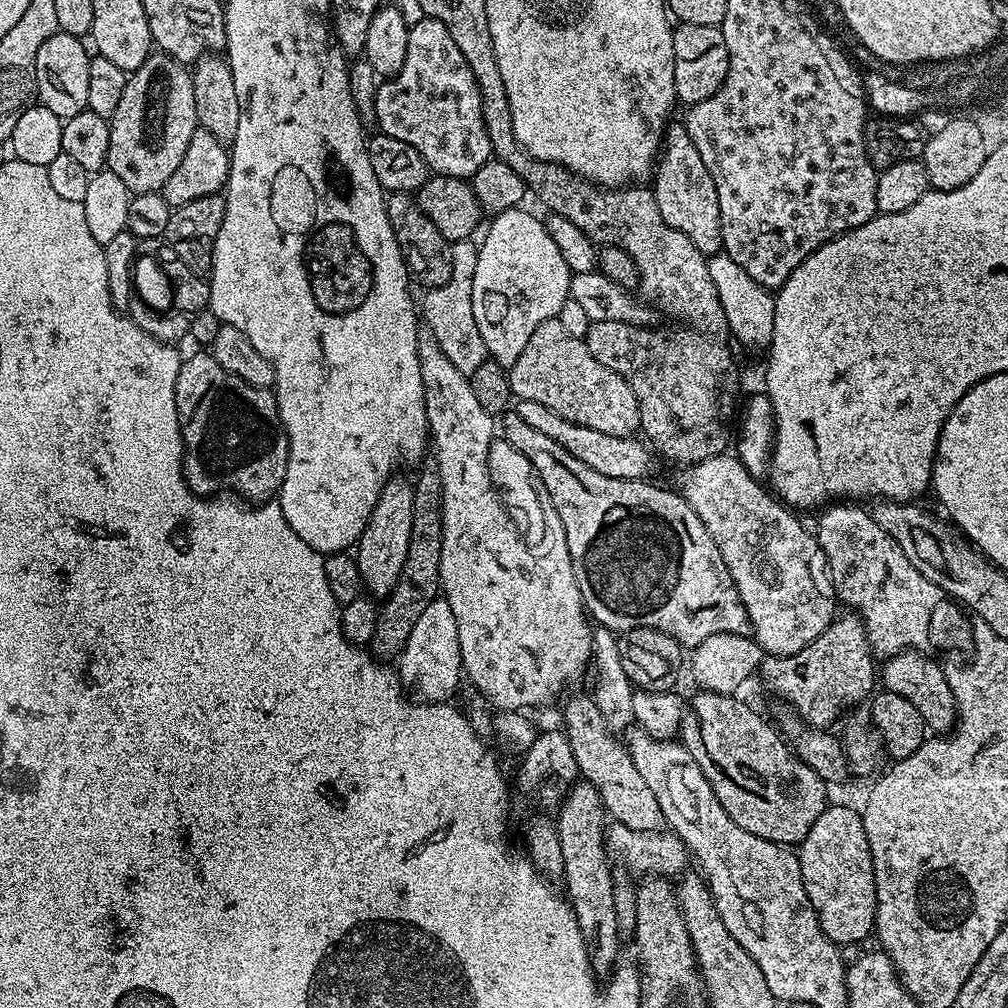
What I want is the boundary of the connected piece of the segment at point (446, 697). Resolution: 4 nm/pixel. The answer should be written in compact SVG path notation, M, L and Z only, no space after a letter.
M437 598L434 602L430 602L430 606L426 606L426 611L422 614L422 618L418 618L418 622L414 622L414 631L410 633L410 638L406 638L406 646L400 652L398 657L398 675L400 683L405 689L417 692L417 697L423 698L428 702L448 702L453 698L456 687L459 686L460 680L462 684L462 654L458 646L458 622L454 622L454 610L450 610L450 602L443 598Z

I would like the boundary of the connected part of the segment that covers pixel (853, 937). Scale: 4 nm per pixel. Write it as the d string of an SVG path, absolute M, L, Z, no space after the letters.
M829 805L798 846L798 855L803 885L818 914L823 933L838 946L852 944L870 936L876 921L877 887L874 886L873 859L870 857L863 815L848 807Z

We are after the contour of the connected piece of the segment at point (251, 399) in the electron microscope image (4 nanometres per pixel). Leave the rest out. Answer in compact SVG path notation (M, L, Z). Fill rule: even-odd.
M196 351L200 352L181 359L178 382L174 386L178 422L184 439L184 480L190 491L199 496L233 492L241 501L253 505L271 501L280 491L288 465L288 435L276 409L275 391L242 382L242 378L222 370L207 351Z

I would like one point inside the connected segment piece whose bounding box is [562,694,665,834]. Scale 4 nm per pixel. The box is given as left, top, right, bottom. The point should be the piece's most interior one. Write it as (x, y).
(601, 761)

